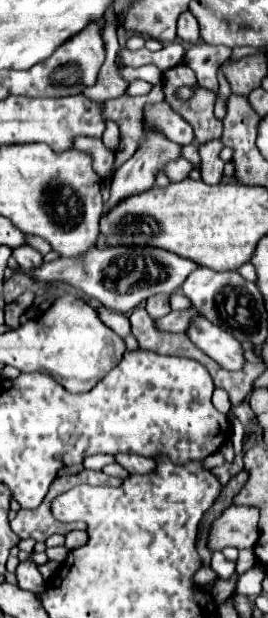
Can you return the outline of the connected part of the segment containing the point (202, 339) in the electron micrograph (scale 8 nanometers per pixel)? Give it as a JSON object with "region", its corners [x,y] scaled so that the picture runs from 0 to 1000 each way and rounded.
{"region":[[[739,513],[724,526],[701,532],[709,549],[731,561],[746,561],[784,581],[799,581],[836,597],[881,600],[910,591],[910,565],[903,555],[866,545],[866,539],[843,539],[821,526],[784,523],[761,513]]]}

